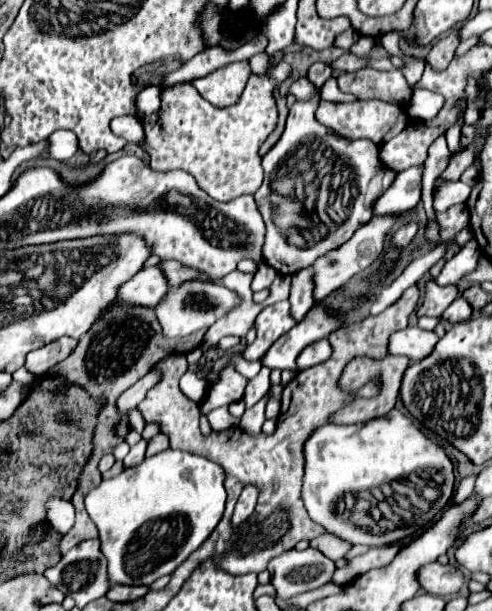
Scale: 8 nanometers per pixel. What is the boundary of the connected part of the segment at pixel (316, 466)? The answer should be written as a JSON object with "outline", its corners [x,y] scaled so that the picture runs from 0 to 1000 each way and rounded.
{"outline":[[[799,668],[793,673],[793,679],[780,679],[780,682],[768,682],[760,689],[744,689],[744,692],[732,692],[732,696],[695,696],[695,699],[650,699],[642,705],[630,709],[630,715],[622,718],[618,725],[618,794],[614,794],[614,817],[618,817],[618,827],[626,833],[626,843],[634,853],[642,853],[646,859],[654,859],[663,869],[675,869],[683,872],[691,882],[703,882],[711,889],[736,889],[736,892],[789,892],[789,889],[805,889],[805,885],[817,885],[825,882],[837,869],[854,866],[854,856],[850,859],[837,859],[833,866],[809,866],[809,869],[785,869],[785,872],[772,872],[772,876],[756,876],[748,869],[736,869],[732,863],[691,849],[683,843],[683,833],[687,833],[687,817],[699,810],[699,807],[724,809],[728,805],[760,800],[772,797],[776,791],[789,791],[789,787],[801,787],[801,784],[817,784],[825,781],[829,774],[850,774],[850,771],[862,771],[862,768],[886,768],[886,771],[898,771],[907,774],[907,823],[911,817],[919,813],[919,804],[923,804],[923,761],[919,755],[911,751],[911,745],[902,741],[898,732],[882,728],[856,704],[850,700],[843,687],[829,678],[821,678],[815,673],[805,673]]]}

